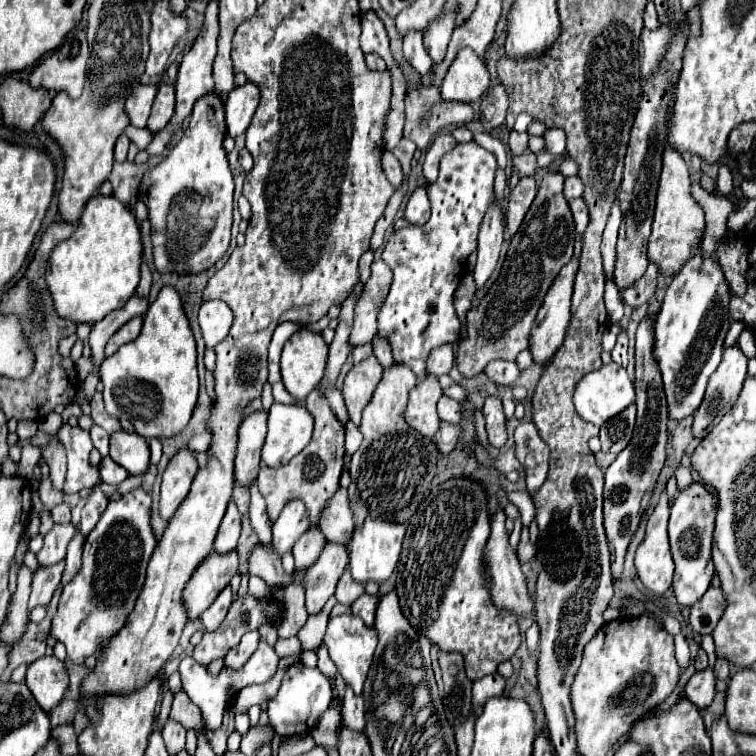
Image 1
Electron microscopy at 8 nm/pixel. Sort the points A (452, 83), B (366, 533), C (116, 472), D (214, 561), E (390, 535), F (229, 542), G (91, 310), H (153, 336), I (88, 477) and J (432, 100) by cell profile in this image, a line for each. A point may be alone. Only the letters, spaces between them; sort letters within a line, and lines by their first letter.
A
B E
C
D
F
G
H
I
J

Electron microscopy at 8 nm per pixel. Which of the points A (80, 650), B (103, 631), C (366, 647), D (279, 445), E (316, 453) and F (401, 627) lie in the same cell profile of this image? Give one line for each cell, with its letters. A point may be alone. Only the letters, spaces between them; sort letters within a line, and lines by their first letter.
A B
C
D
E
F

